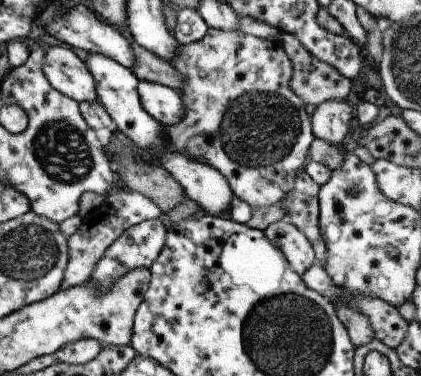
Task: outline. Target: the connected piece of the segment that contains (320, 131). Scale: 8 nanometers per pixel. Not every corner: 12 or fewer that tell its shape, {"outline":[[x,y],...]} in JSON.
{"outline":[[321,102],[311,116],[316,139],[341,144],[352,108]]}

